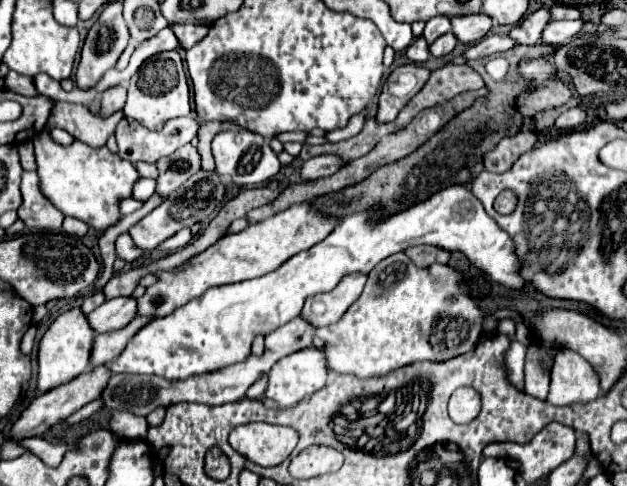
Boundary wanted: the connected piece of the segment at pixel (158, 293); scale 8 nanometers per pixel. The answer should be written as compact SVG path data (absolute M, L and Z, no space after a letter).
M308 202L300 206L292 206L258 224L250 224L238 234L228 234L220 238L216 244L212 244L210 248L206 248L202 254L190 258L182 268L170 272L156 270L154 272L156 282L146 288L144 296L136 300L138 304L136 316L164 318L176 308L190 302L192 298L198 298L212 286L234 284L234 282L264 276L268 272L274 272L280 264L284 264L294 254L310 250L314 244L324 240L326 234L332 232L340 222L324 222L324 218L316 218L316 214L308 210L308 206L310 206Z

